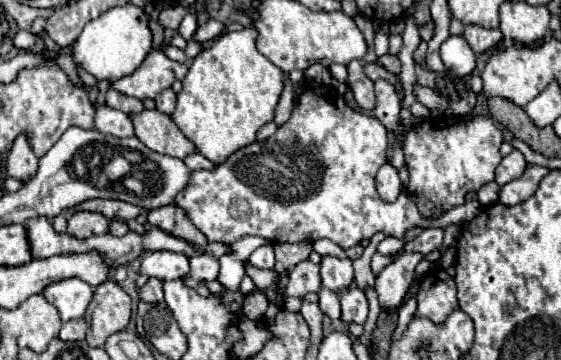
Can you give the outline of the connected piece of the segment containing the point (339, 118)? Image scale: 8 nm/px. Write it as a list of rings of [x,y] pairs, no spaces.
[[[312,86],[304,94],[300,94],[292,118],[286,124],[278,126],[274,136],[266,138],[264,142],[252,142],[240,148],[214,170],[192,172],[190,184],[186,184],[182,192],[178,192],[178,196],[174,198],[174,206],[182,208],[192,224],[212,242],[230,244],[242,236],[260,236],[270,240],[272,244],[316,242],[320,238],[328,238],[342,248],[350,248],[360,244],[362,240],[370,240],[376,232],[402,238],[402,234],[412,226],[463,226],[483,210],[478,200],[472,200],[448,210],[440,218],[424,218],[408,196],[398,198],[396,202],[384,202],[376,192],[374,176],[378,168],[388,160],[386,150],[386,128],[382,128],[376,118],[354,112],[330,86]]]

